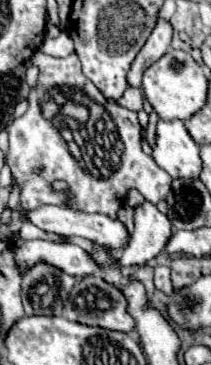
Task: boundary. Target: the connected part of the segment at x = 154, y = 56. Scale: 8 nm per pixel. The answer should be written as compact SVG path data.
M163 17L157 19L157 25L155 29L151 31L147 43L143 45L143 49L137 53L131 69L129 69L129 75L127 75L127 83L131 87L141 87L141 75L145 73L145 69L149 65L153 65L159 57L165 55L165 51L169 49L171 45L171 37L173 37L173 27L169 21L165 21Z

